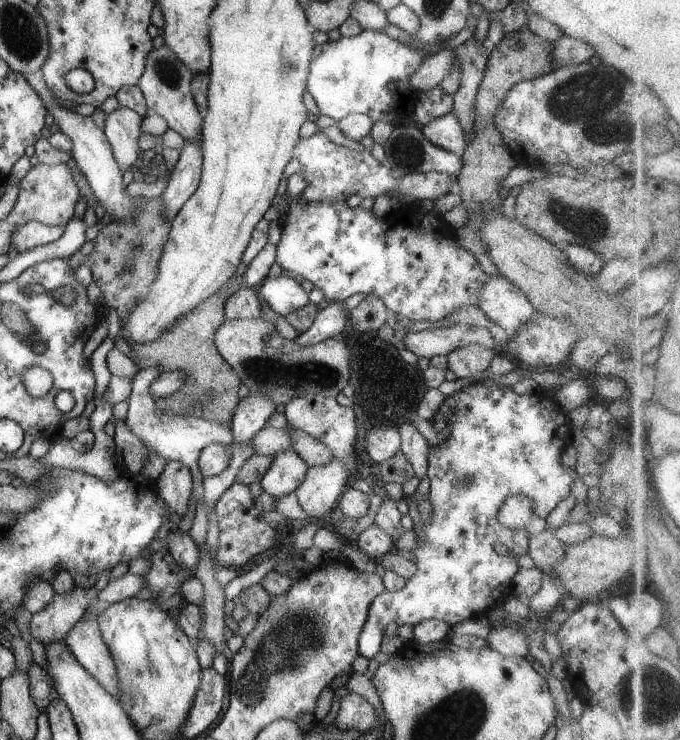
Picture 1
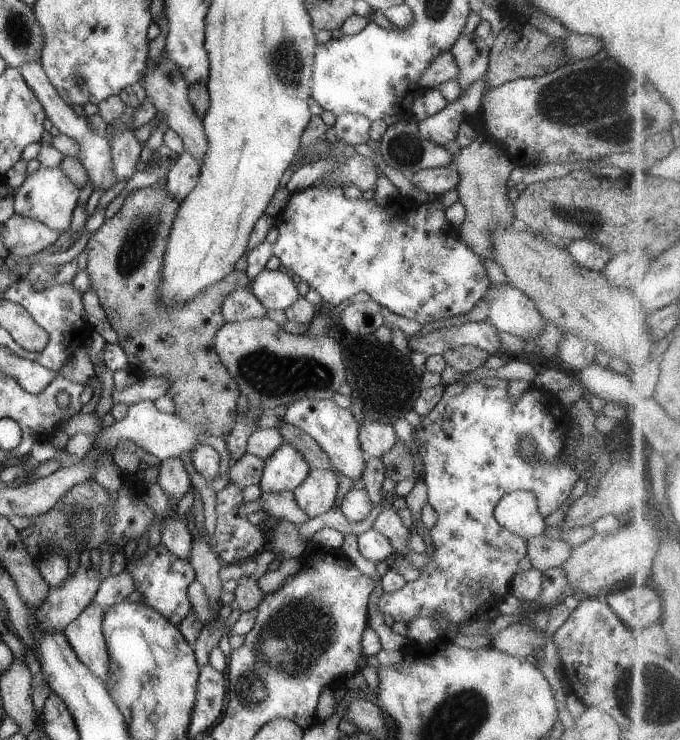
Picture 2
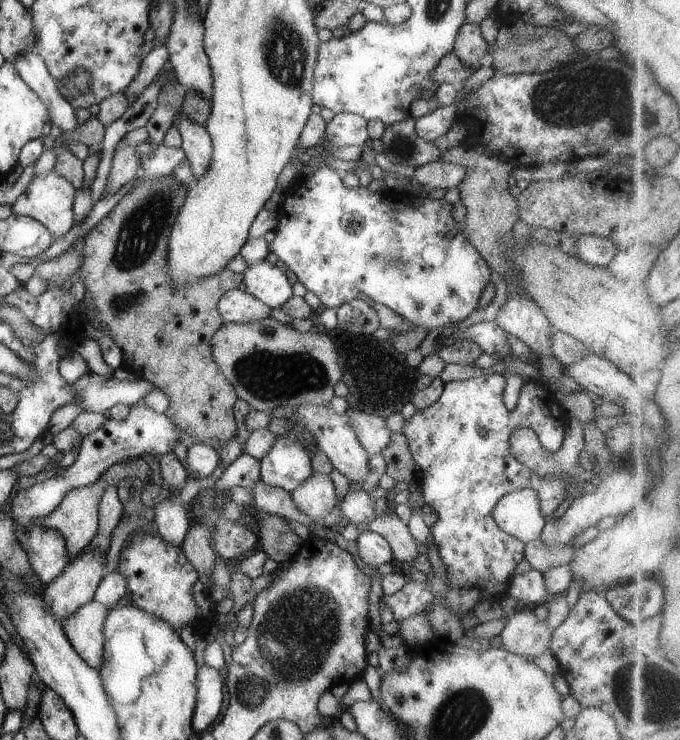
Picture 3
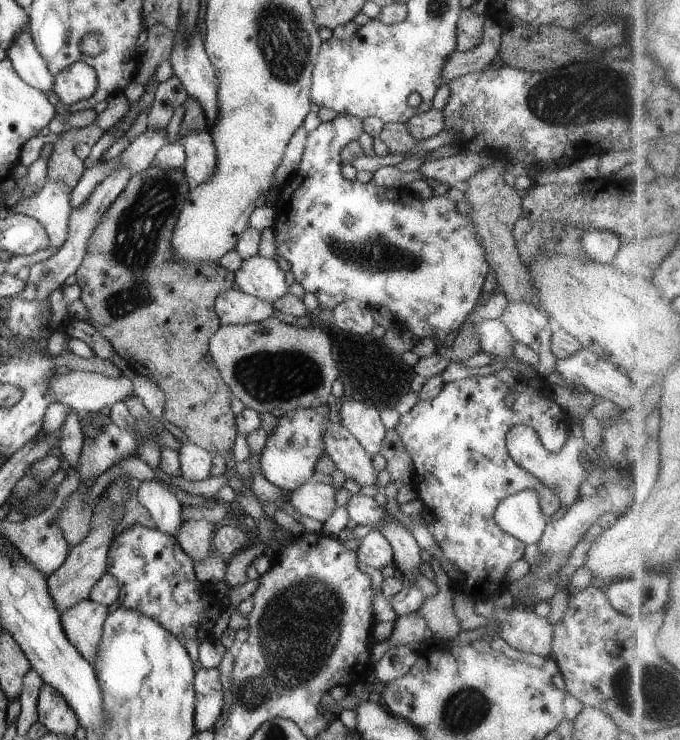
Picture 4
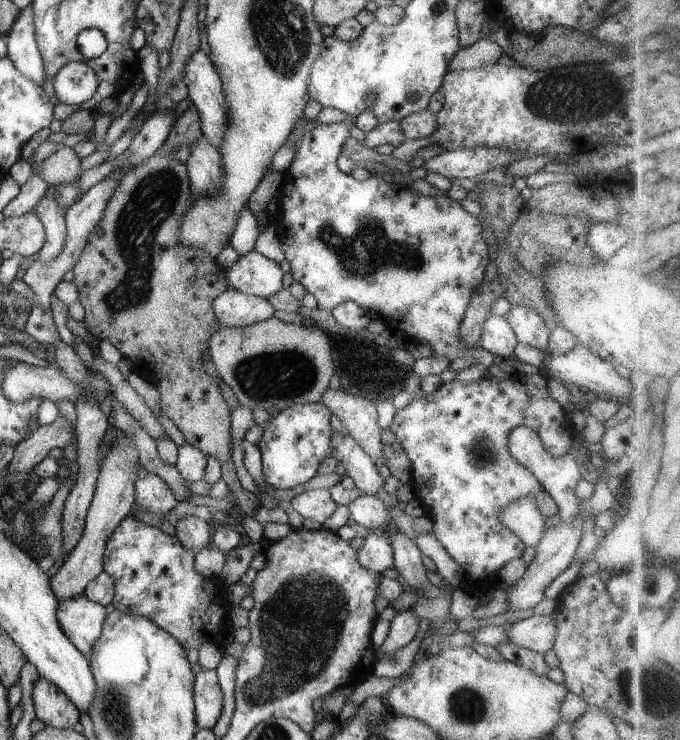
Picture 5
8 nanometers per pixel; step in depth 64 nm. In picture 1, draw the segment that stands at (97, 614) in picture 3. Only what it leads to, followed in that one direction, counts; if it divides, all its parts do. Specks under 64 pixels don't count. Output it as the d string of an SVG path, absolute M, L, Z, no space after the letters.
M82 615L64 641L76 660L117 700L117 670L102 638L97 618Z

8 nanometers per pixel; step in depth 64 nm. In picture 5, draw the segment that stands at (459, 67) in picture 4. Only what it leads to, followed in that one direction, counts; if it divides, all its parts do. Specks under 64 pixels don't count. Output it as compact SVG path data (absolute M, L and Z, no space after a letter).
M480 38L470 46L459 48L450 61L448 71L484 68L496 64L502 55L504 55L503 48L496 43L496 40Z

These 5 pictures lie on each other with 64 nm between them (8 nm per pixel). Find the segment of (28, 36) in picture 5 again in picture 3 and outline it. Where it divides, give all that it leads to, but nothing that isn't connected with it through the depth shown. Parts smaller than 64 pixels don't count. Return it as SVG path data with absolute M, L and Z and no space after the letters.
M28 49L13 60L20 78L49 106L51 122L63 132L78 126L75 108L60 94L57 80L50 74L42 56Z

